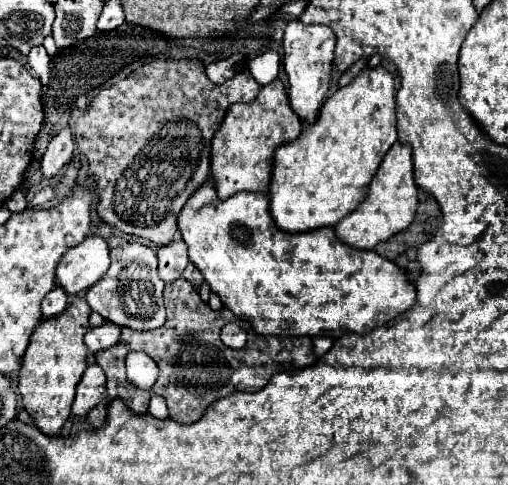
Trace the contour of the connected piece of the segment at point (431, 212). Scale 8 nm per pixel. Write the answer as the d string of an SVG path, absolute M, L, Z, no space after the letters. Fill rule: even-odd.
M419 191L419 209L413 223L405 231L393 235L387 243L385 241L379 243L375 251L385 259L395 261L397 255L401 255L407 247L419 247L425 241L429 241L439 229L439 225L441 225L439 203L427 191Z

